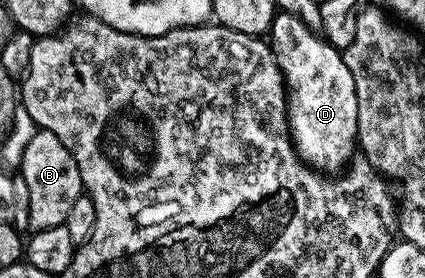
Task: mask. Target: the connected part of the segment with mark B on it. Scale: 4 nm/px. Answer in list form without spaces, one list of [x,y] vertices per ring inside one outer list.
[[[37,129],[36,135],[30,140],[30,144],[26,144],[22,152],[18,163],[19,170],[22,190],[26,195],[29,231],[35,232],[65,225],[70,216],[70,208],[74,208],[74,200],[78,200],[78,196],[85,193],[84,181],[78,172],[78,164],[68,151],[67,144],[58,140],[54,132]]]

